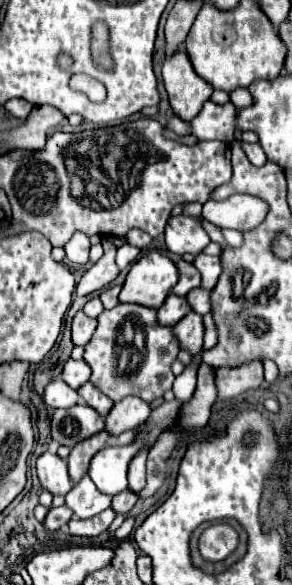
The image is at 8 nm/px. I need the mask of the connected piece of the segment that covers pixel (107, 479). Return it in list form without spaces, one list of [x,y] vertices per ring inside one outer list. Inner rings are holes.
[[[141,424],[135,434],[135,442],[127,446],[109,446],[97,452],[89,466],[89,476],[95,482],[97,490],[109,496],[127,490],[127,468],[139,450],[147,446],[147,424]]]

